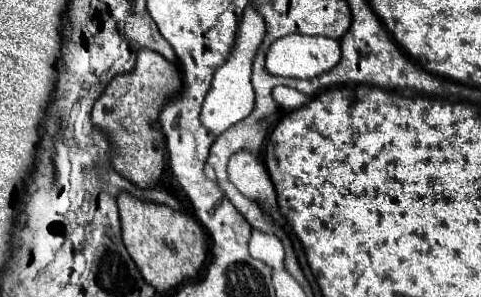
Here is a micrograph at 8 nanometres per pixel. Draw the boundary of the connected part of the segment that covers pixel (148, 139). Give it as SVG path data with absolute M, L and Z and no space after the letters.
M141 50L131 72L115 76L105 94L93 106L93 124L103 128L111 138L113 168L139 188L159 186L165 166L165 136L161 132L159 114L163 106L181 92L177 68L153 50Z

